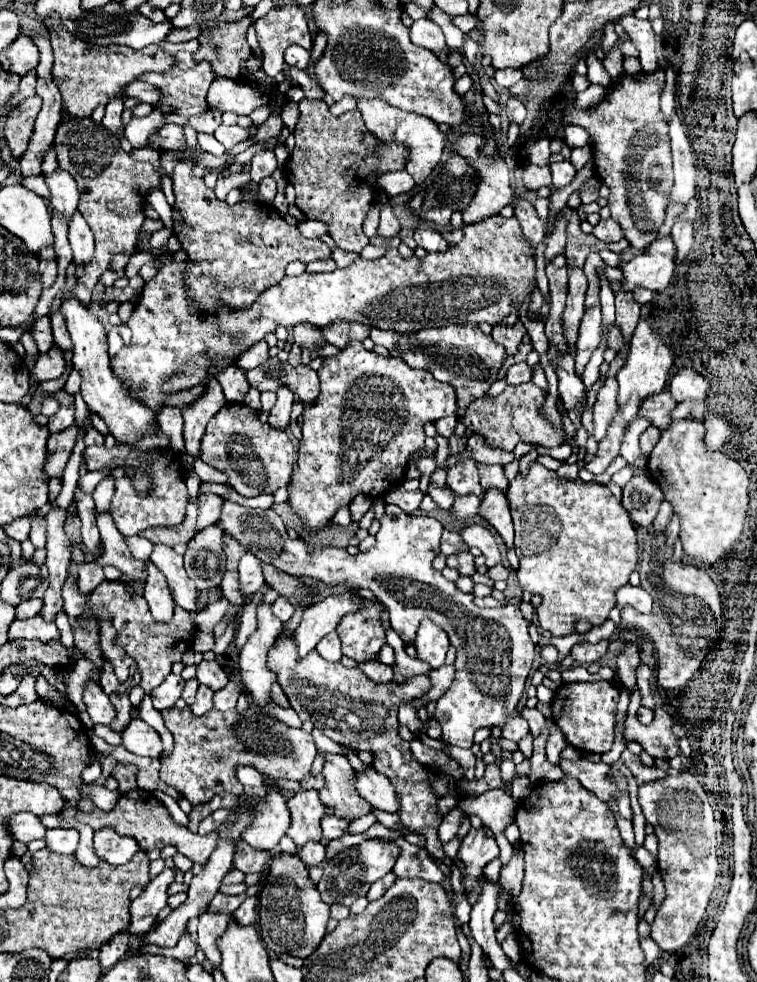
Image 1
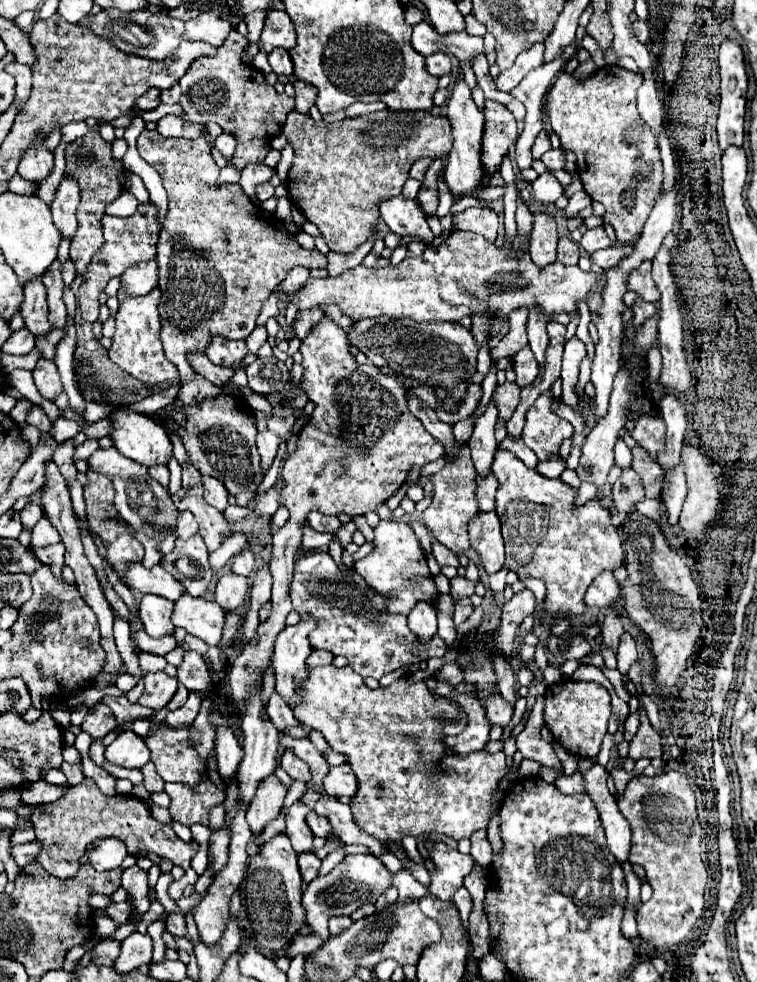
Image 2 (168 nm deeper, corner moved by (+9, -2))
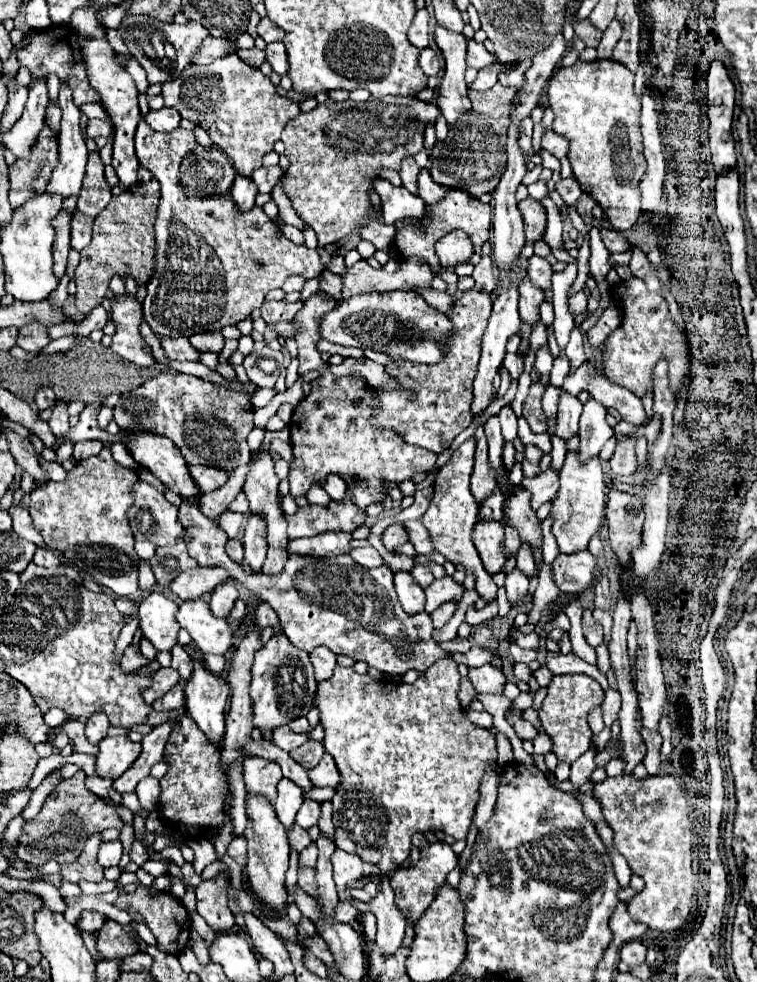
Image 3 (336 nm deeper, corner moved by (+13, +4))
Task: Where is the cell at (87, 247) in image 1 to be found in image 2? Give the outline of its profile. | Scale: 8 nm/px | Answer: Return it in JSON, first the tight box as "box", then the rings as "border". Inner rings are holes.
{"box":[51,179,79,239],"border":[[[63,179],[51,205],[51,213],[55,227],[61,231],[61,237],[65,239],[71,239],[77,231],[77,219],[75,219],[77,203],[79,203],[77,183],[73,179]]]}

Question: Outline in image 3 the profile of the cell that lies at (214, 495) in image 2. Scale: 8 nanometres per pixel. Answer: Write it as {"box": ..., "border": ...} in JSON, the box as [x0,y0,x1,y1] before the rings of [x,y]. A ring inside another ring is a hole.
{"box":[189,465,227,493],"border":[[[191,465],[189,471],[201,493],[211,493],[227,481],[227,473],[221,469],[213,469],[213,467],[205,467],[205,465]]]}

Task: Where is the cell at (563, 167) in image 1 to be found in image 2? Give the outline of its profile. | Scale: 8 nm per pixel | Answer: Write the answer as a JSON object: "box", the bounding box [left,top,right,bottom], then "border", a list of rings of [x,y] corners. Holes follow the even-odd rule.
{"box":[541,149,565,171],"border":[[[551,149],[551,151],[547,151],[547,153],[541,157],[541,161],[545,163],[547,171],[559,171],[559,169],[565,169],[565,157],[563,157],[561,149]]]}

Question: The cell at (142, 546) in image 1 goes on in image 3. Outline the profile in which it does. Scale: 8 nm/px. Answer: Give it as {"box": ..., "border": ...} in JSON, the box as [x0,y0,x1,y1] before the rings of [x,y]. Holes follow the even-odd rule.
{"box":[29,447,139,597],"border":[[[109,447],[97,457],[89,457],[77,461],[63,481],[47,481],[45,485],[37,487],[31,493],[29,513],[33,519],[33,527],[43,535],[47,549],[59,551],[65,559],[69,559],[79,569],[87,571],[95,583],[111,589],[119,597],[131,597],[137,593],[137,575],[139,575],[139,557],[133,549],[133,533],[127,519],[127,509],[133,505],[133,485],[139,481],[137,471],[119,465],[113,457]]]}

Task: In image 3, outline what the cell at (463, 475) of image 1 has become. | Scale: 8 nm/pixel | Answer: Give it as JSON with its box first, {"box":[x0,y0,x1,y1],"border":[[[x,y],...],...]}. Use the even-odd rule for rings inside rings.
{"box":[331,357,397,389],"border":[[[345,357],[341,365],[331,367],[333,375],[361,375],[371,387],[385,387],[385,389],[397,389],[397,381],[385,373],[385,367],[379,363],[365,359],[365,357]]]}

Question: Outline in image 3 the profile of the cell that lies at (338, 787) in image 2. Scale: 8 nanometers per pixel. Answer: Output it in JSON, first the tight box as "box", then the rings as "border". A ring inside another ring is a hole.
{"box":[309,753,339,787],"border":[[[329,753],[323,755],[321,763],[313,769],[309,769],[309,779],[313,785],[317,787],[337,787],[339,785],[339,771],[337,765],[333,761],[333,757],[329,757]]]}

